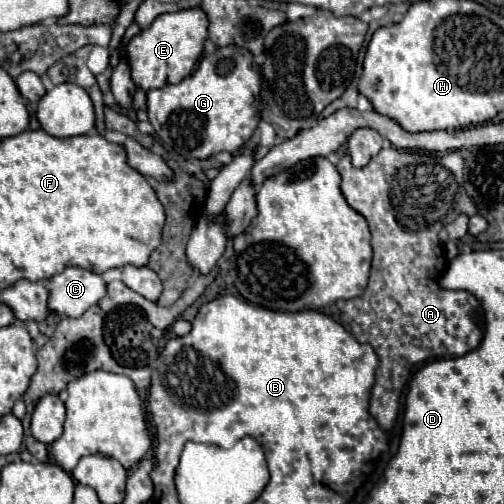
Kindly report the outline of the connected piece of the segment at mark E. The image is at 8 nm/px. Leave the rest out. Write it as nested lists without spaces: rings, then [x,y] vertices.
[[[184,9],[176,13],[164,13],[154,23],[140,31],[128,43],[128,63],[132,69],[132,81],[144,91],[158,89],[166,83],[178,83],[188,77],[204,51],[208,37],[208,17],[202,9]]]

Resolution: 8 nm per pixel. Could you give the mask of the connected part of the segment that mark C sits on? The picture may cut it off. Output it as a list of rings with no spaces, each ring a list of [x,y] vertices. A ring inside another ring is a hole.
[[[66,267],[50,279],[48,291],[50,311],[60,317],[80,317],[90,305],[96,305],[106,295],[106,283],[102,275],[90,269]]]

